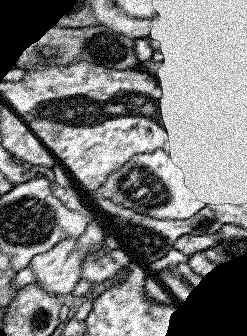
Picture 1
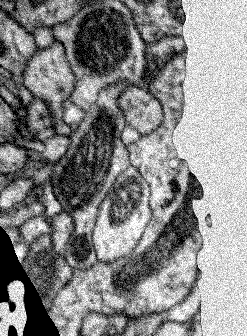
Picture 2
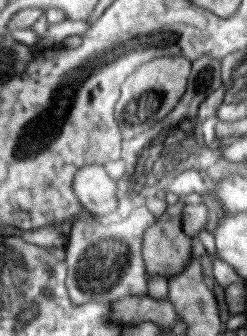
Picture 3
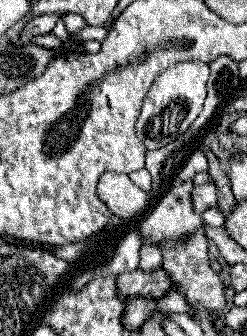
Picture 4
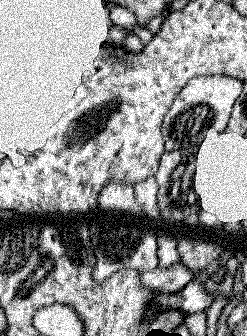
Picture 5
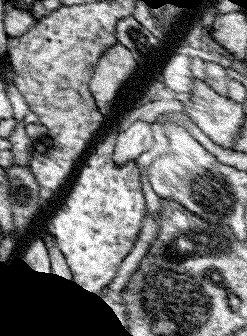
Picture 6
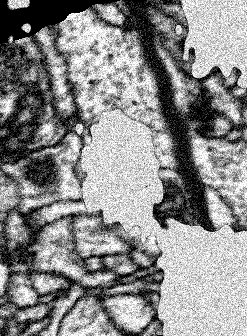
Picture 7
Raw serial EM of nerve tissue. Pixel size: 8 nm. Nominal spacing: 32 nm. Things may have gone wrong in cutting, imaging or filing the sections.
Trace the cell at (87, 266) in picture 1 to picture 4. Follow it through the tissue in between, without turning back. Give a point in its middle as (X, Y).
(204, 197)

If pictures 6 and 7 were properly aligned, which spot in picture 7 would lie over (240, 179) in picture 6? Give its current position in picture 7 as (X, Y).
(36, 198)

